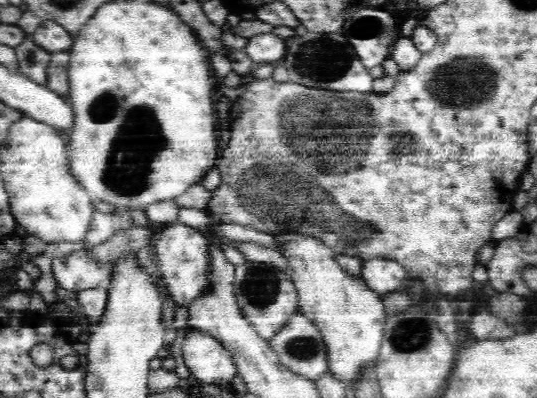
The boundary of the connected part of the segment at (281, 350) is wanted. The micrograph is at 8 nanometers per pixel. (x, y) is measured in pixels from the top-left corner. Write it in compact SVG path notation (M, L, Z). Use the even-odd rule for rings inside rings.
M296 313L285 327L268 340L285 367L312 378L314 382L329 372L329 353L322 334L310 318Z

